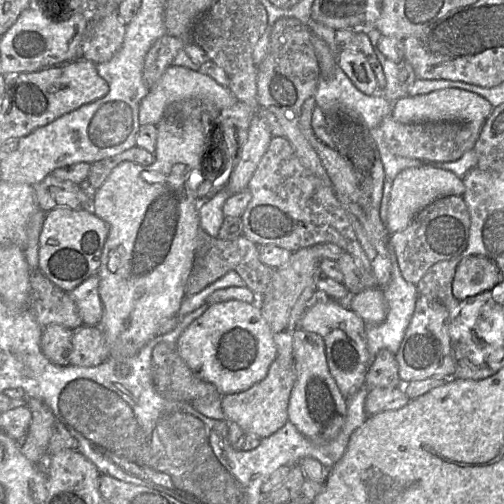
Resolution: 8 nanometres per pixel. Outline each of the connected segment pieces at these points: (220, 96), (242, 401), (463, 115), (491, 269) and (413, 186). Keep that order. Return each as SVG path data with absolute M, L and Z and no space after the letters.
M171 65L165 70L158 82L141 100L139 106L140 125L151 124L156 126L162 119L167 106L177 101L189 99L207 101L215 106L219 111L233 106L238 101L236 96L228 87L218 84L208 75L186 67Z
M278 356L263 380L245 391L222 396L222 410L228 423L236 423L246 434L265 438L278 431L288 421L288 402L295 383L294 362Z
M446 88L428 94L401 97L394 102L391 116L395 121L404 124L442 121L484 124L493 109L490 102L478 94L457 88Z
M468 256L456 268L452 292L456 299L464 300L491 289L499 282L499 270L489 259Z
M431 167L404 169L392 181L385 224L388 234L392 235L407 228L416 214L434 200L445 196L462 196L464 191L463 180L450 171Z

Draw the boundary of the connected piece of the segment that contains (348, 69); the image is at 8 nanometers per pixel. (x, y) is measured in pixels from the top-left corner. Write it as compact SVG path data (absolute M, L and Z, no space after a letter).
M360 50L340 51L337 56L337 64L359 91L367 96L378 92L374 71Z

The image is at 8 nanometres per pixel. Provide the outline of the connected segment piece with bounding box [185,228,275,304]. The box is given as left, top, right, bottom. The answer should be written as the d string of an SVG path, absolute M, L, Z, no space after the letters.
M200 228L192 270L185 286L185 295L189 296L200 292L229 271L235 271L241 276L245 282L245 286L258 297L259 304L273 277L275 269L260 261L258 257L258 245L245 236L241 235L232 240L222 240L208 235Z

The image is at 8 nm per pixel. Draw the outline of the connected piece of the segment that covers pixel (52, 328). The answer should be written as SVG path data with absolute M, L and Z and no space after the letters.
M48 325L43 328L40 347L42 353L58 366L70 365L73 331L61 325Z

